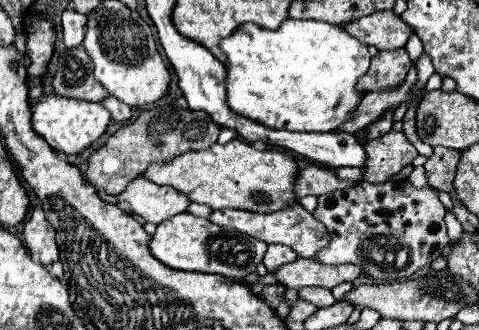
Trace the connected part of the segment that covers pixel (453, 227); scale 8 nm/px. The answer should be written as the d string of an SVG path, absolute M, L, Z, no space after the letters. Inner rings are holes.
M452 211L446 212L444 220L446 225L448 225L448 237L450 237L450 241L456 241L462 235L462 225L458 223L458 219L454 217Z

